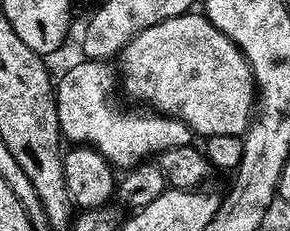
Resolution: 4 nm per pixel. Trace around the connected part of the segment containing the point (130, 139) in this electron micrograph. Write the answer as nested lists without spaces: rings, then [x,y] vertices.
[[[78,59],[62,78],[57,78],[54,102],[58,128],[67,142],[89,145],[104,155],[111,166],[125,171],[172,147],[184,147],[195,140],[196,134],[180,119],[142,107],[125,109],[113,93],[114,85],[116,89],[116,69],[110,65],[113,64],[106,61]]]

